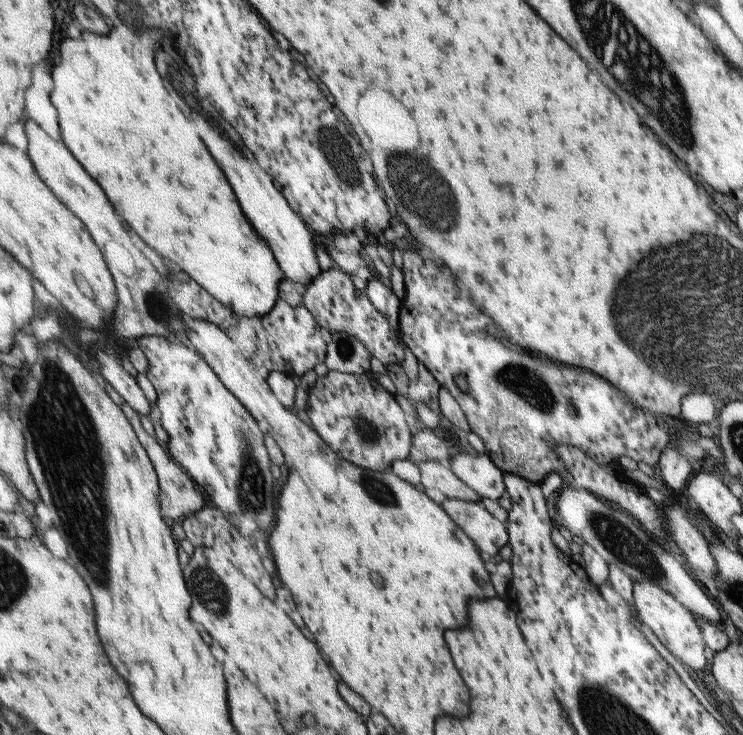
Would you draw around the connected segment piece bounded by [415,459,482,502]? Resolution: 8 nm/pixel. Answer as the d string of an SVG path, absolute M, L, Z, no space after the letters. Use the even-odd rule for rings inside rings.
M426 459L425 461L416 461L415 465L421 472L421 483L424 488L434 488L440 490L446 498L461 501L480 501L482 496L478 496L472 487L466 486L462 479L459 479L448 464Z

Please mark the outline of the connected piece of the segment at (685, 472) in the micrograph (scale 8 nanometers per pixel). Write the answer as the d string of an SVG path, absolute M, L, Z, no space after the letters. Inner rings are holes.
M667 448L663 452L659 465L659 479L672 492L680 492L684 486L689 484L692 477L692 466L676 448Z

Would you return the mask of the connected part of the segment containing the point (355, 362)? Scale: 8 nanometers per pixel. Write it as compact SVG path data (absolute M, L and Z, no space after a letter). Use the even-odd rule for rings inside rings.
M335 332L328 335L326 366L330 371L365 374L370 372L371 354L355 336Z

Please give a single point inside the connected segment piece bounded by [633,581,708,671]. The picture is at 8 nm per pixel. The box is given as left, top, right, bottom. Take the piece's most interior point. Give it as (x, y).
(674, 626)

